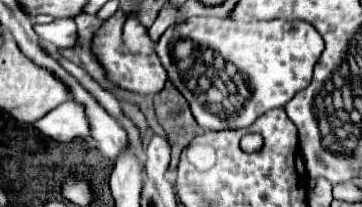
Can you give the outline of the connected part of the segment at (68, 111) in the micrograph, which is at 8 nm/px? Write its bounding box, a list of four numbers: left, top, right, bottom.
[34,101,90,143]

